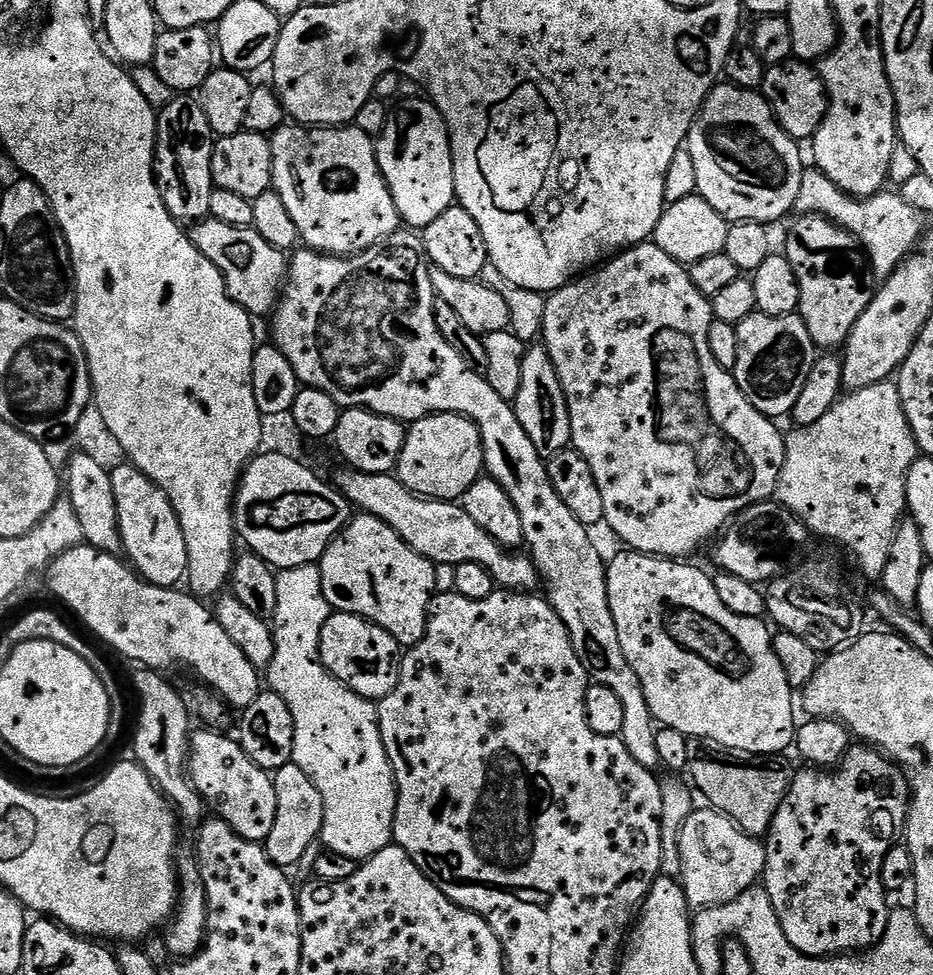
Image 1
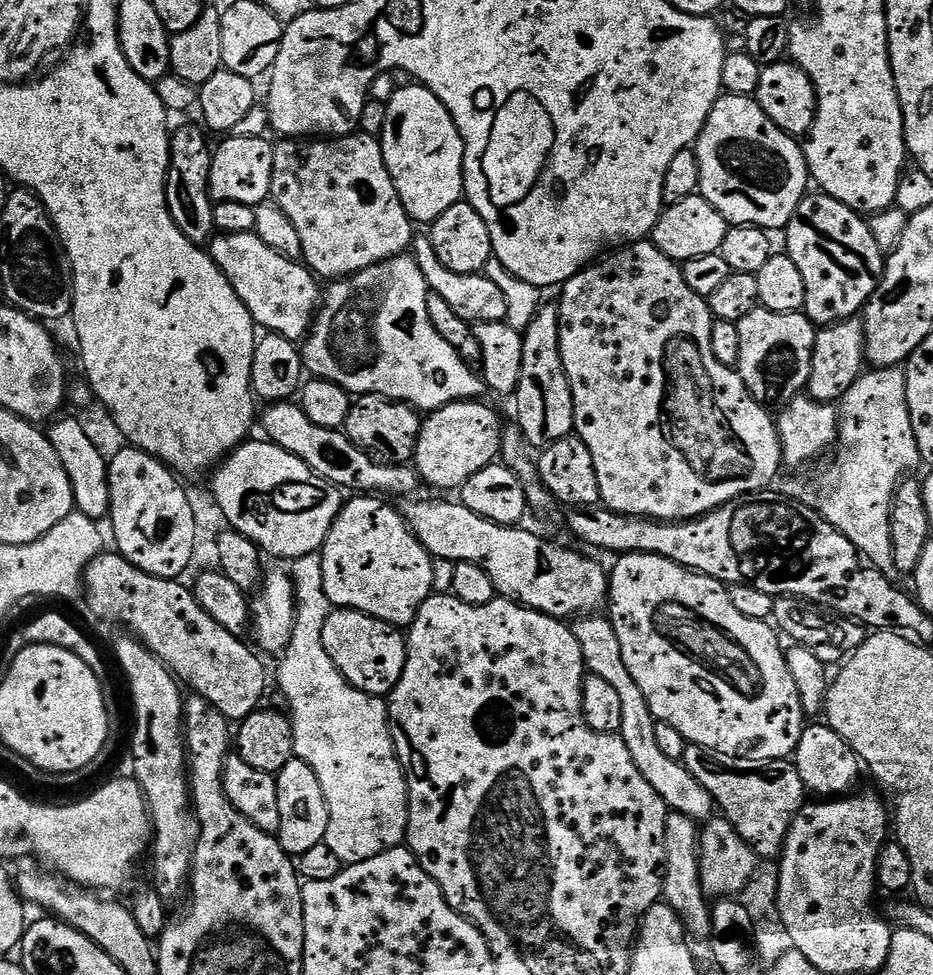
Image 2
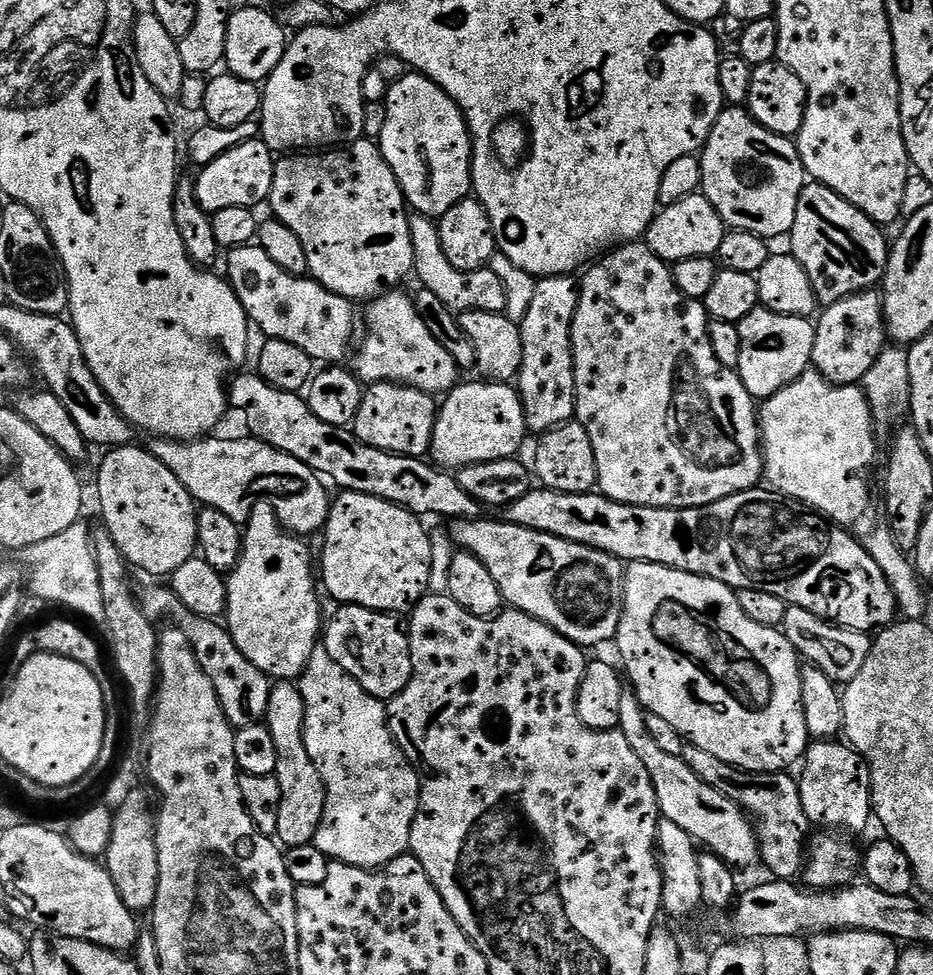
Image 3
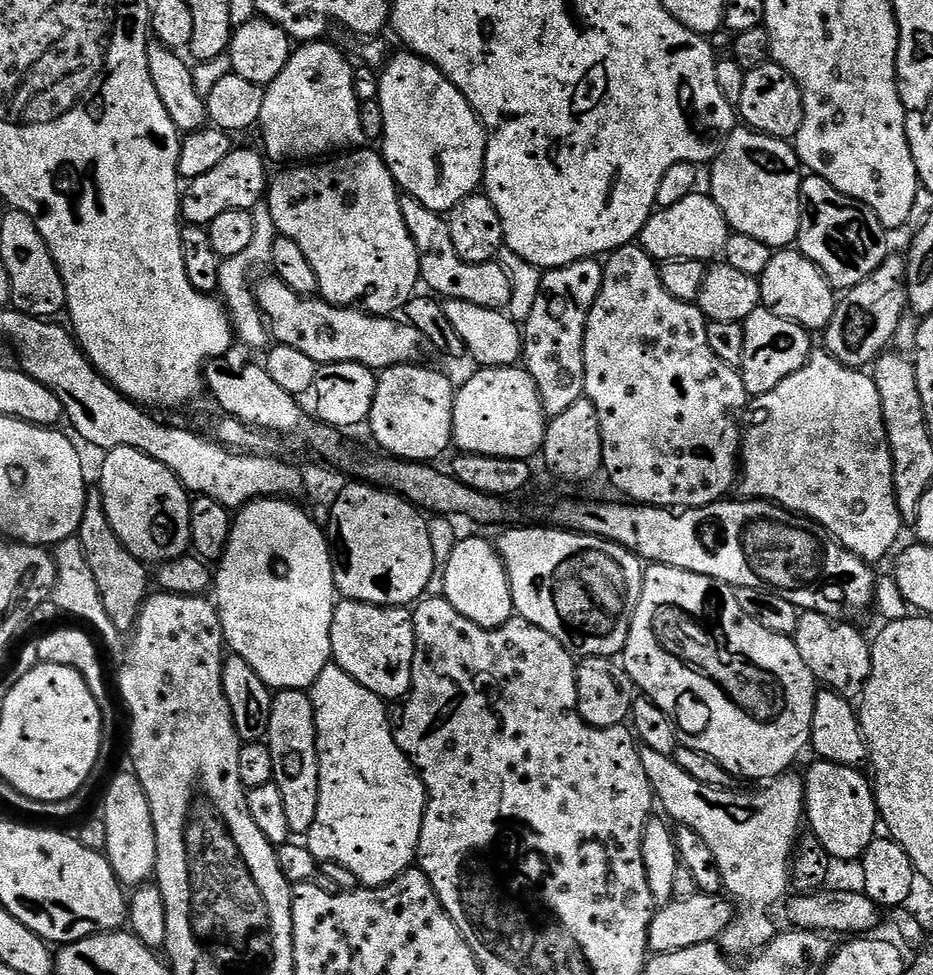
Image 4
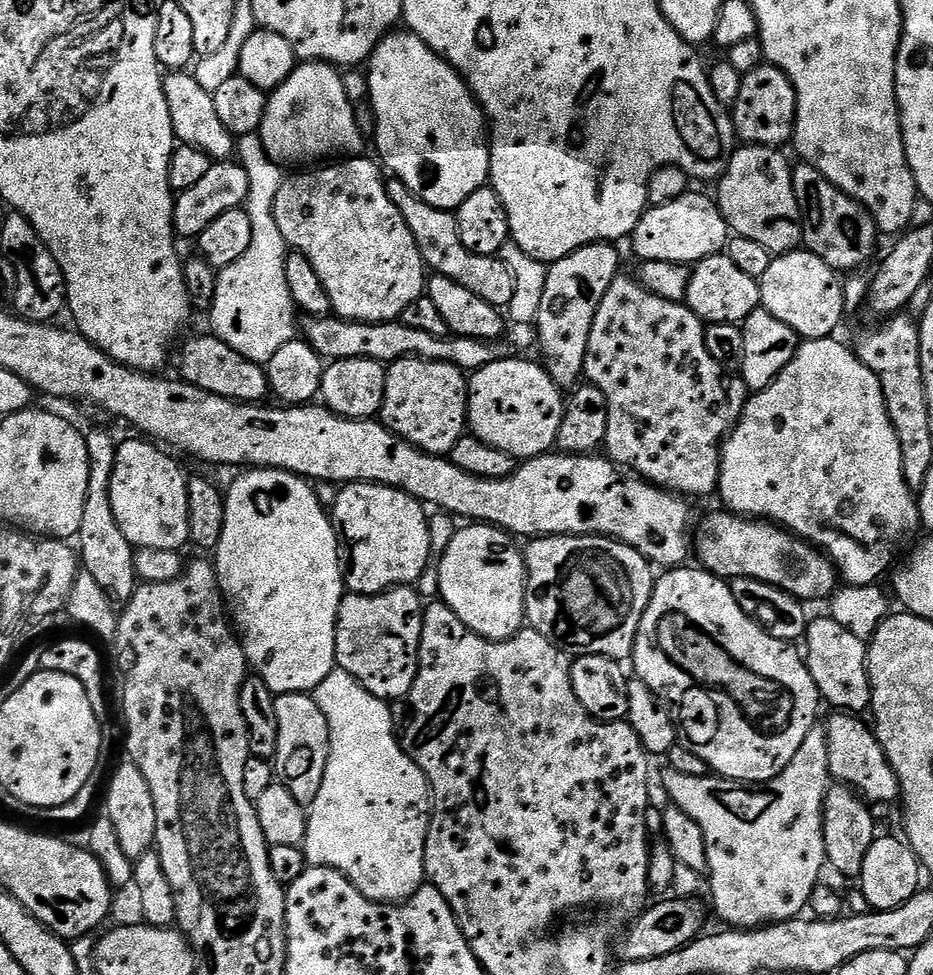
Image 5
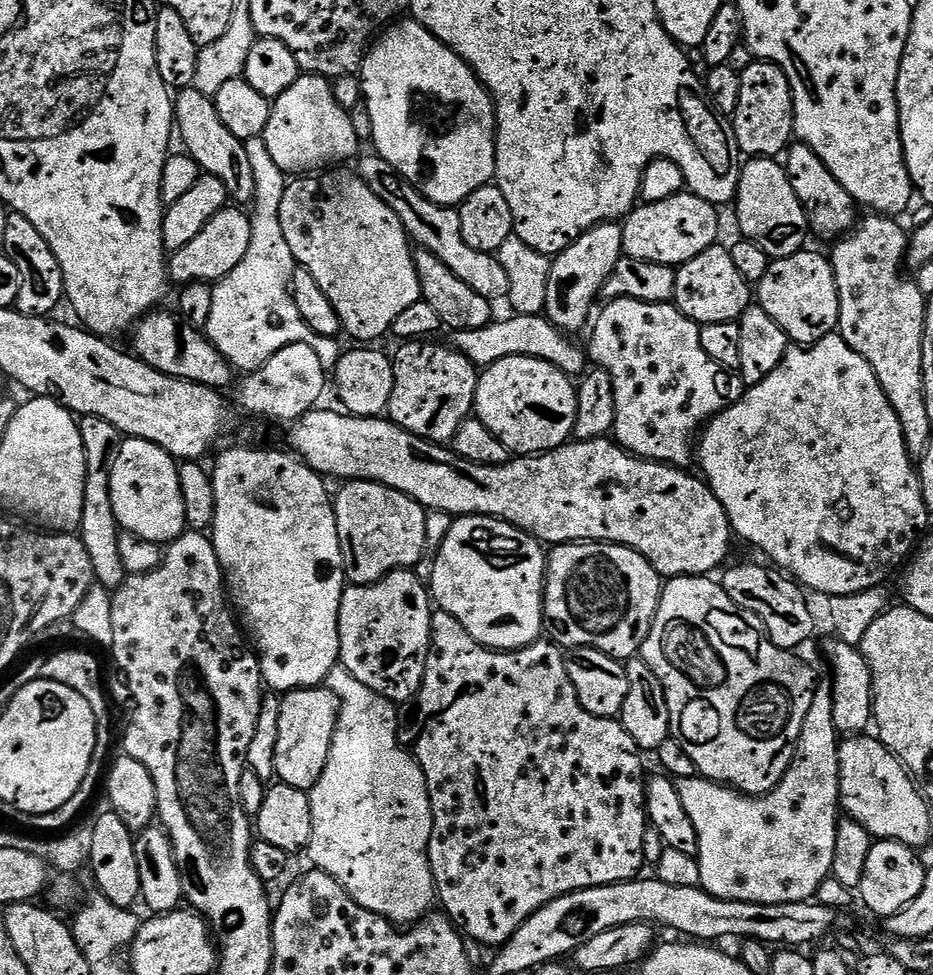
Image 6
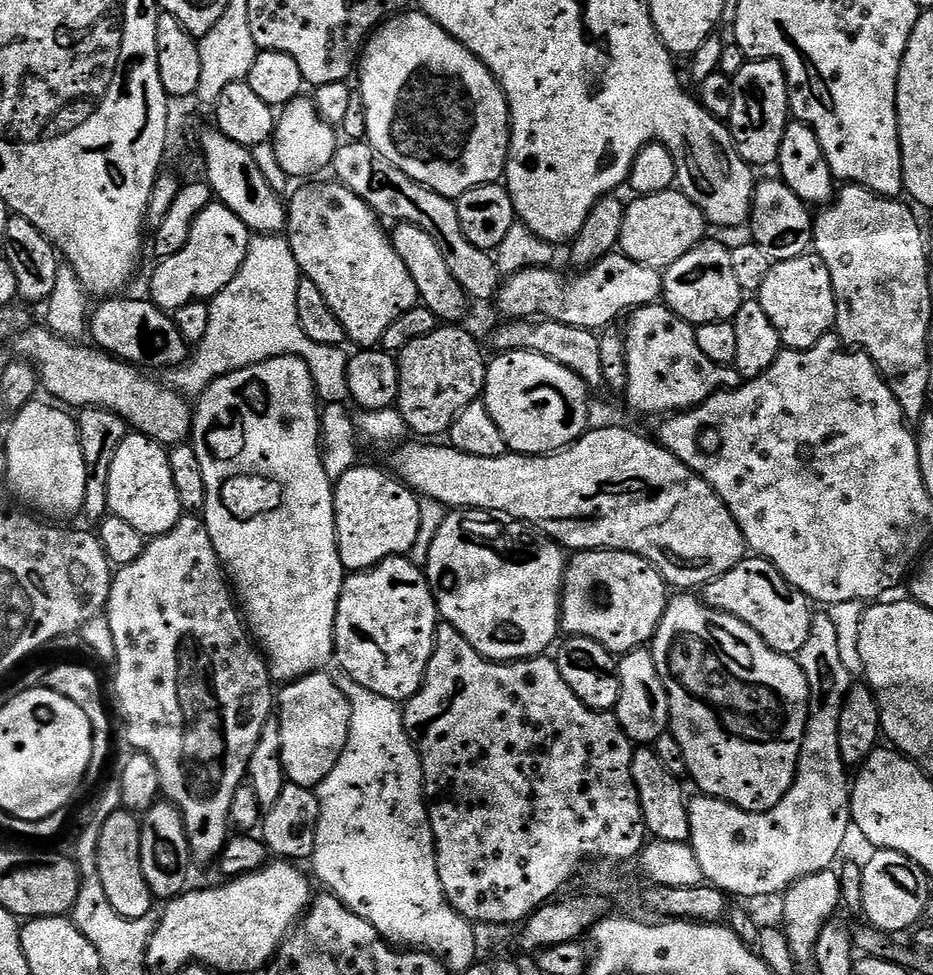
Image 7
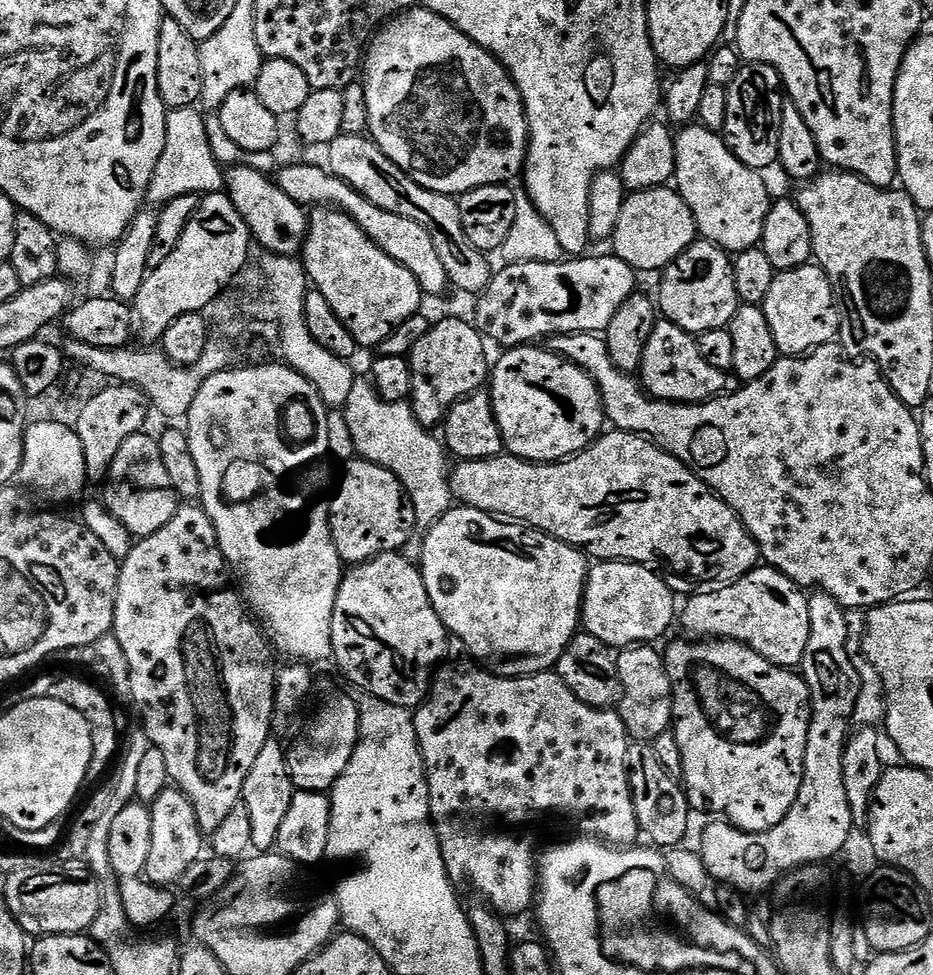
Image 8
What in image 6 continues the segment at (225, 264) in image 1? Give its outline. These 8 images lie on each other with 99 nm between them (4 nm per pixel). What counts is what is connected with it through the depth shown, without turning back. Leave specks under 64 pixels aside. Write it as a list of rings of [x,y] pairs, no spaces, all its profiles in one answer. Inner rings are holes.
[[[508,314],[505,320],[493,319],[491,324],[478,326],[478,330],[453,331],[450,339],[451,347],[456,348],[477,369],[489,368],[494,362],[502,362],[502,358],[538,358],[542,362],[550,362],[558,366],[565,374],[573,378],[585,375],[586,352],[583,347],[575,344],[573,337],[566,332],[560,332],[551,324],[547,316],[518,316]]]

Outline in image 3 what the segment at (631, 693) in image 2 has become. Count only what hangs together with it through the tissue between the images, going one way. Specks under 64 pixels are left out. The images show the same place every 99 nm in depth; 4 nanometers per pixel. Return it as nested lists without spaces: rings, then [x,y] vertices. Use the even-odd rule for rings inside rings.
[[[635,694],[625,695],[622,702],[622,718],[619,732],[630,742],[634,754],[642,758],[642,766],[646,766],[646,774],[650,774],[650,782],[654,786],[654,794],[658,798],[660,815],[665,820],[682,826],[686,834],[690,834],[697,845],[707,851],[716,852],[733,869],[748,868],[760,859],[760,844],[756,840],[756,828],[747,812],[738,807],[726,794],[714,790],[686,762],[674,754],[666,754],[650,738],[648,733],[648,716],[640,705],[640,699]]]

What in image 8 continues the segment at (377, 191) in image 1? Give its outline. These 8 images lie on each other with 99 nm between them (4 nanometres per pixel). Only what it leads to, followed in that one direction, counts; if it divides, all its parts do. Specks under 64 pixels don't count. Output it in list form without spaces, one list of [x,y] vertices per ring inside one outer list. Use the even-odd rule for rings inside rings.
[[[320,206],[309,215],[308,236],[304,239],[302,263],[304,271],[308,273],[311,287],[320,292],[322,298],[326,298],[326,302],[330,302],[334,314],[338,314],[338,318],[342,318],[346,330],[350,330],[350,334],[354,334],[357,345],[361,349],[375,349],[394,329],[402,326],[402,322],[406,322],[411,316],[415,316],[421,311],[422,293],[414,274],[410,274],[410,270],[406,270],[406,266],[394,262],[394,258],[390,258],[390,254],[383,252],[364,233],[362,226],[358,226],[358,222],[354,222],[354,218],[350,218],[338,208]]]

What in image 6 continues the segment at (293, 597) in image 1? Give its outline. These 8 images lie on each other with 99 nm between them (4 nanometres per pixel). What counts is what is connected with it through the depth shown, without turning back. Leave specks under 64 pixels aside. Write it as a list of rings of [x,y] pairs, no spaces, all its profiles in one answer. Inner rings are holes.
[[[342,666],[330,670],[326,687],[336,695],[336,729],[324,773],[308,792],[312,829],[306,856],[312,859],[313,869],[330,874],[358,906],[385,916],[397,926],[411,926],[433,911],[437,899],[428,861],[432,807],[426,778],[415,755],[409,749],[407,752],[400,748],[396,737],[397,705],[393,701],[370,690],[370,686],[362,686],[362,682]]]

